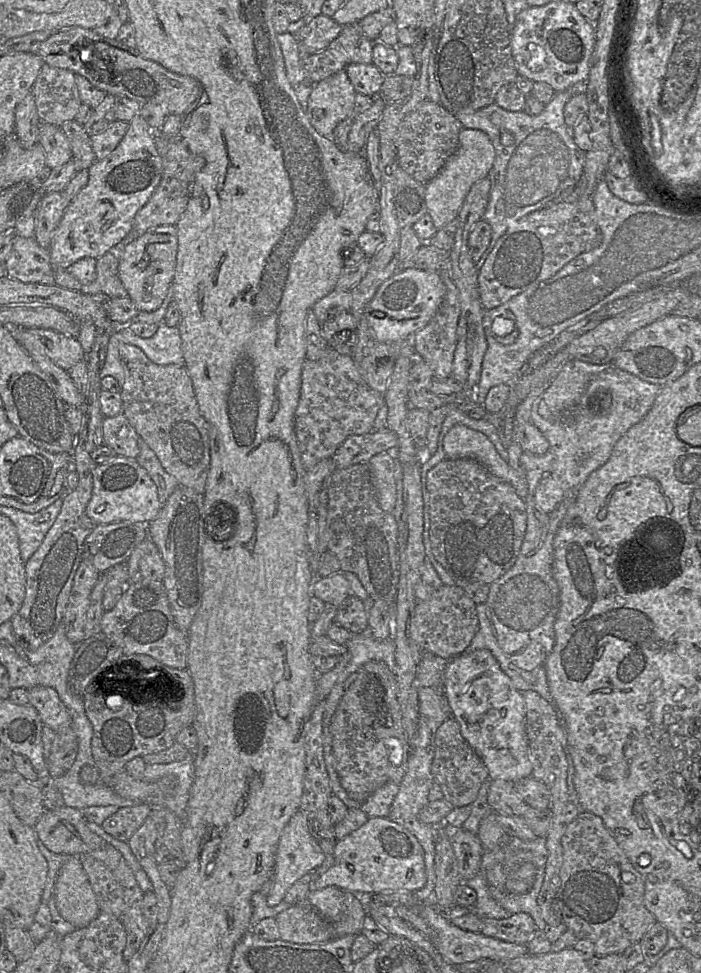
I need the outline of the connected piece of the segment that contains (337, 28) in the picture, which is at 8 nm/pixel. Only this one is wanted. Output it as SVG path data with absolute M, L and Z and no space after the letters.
M321 14L312 18L294 34L299 44L300 59L326 49L341 30L342 26L328 16Z

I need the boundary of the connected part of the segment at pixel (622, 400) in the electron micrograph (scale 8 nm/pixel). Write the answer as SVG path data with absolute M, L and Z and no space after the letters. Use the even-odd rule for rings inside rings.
M571 359L532 406L530 421L547 438L549 449L542 455L522 453L521 461L528 482L526 533L514 565L490 585L486 601L477 605L478 631L466 650L489 650L518 691L538 692L554 710L546 662L555 643L555 621L560 605L560 590L553 575L556 533L590 474L610 458L618 440L644 418L662 387L618 368L613 362L597 365ZM594 398L598 402L595 406L592 404Z

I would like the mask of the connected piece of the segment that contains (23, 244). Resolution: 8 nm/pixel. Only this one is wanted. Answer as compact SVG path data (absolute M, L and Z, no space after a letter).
M14 237L4 274L23 283L55 284L49 249L41 247L35 237Z

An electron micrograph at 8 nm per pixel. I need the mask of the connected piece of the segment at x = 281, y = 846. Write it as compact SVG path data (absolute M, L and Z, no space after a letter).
M299 810L284 827L278 842L272 888L267 895L268 906L273 907L283 901L288 889L301 877L315 871L323 863L325 857L306 816Z

